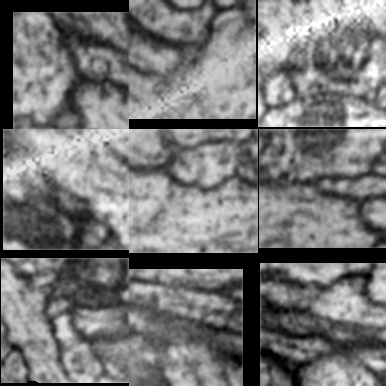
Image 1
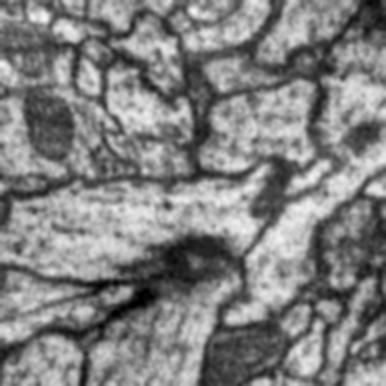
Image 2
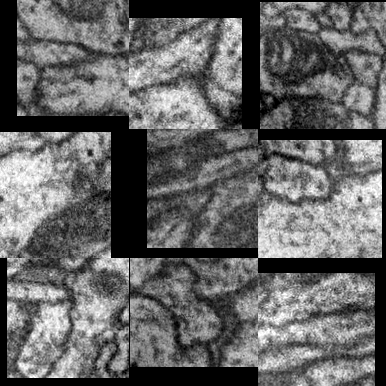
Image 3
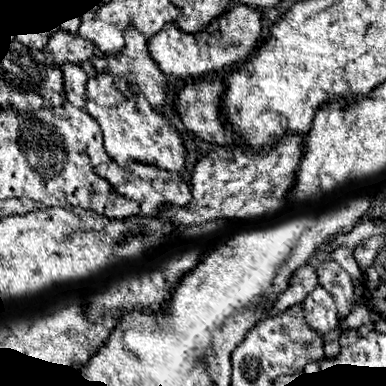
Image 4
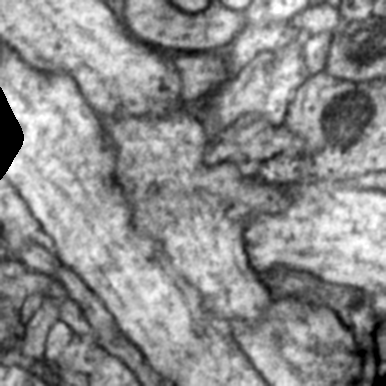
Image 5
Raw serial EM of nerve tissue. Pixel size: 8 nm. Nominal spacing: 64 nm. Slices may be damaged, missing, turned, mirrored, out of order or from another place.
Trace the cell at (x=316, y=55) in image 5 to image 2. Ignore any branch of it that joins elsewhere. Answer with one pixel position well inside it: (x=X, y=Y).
(x=91, y=80)

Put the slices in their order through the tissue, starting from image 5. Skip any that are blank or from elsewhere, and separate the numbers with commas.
5, 4, 2, 1, 3

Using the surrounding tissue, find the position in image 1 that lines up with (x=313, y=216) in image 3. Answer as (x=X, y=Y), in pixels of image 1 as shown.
(x=185, y=204)

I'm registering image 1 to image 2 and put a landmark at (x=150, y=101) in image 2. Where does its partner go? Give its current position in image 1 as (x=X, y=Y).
(x=221, y=91)

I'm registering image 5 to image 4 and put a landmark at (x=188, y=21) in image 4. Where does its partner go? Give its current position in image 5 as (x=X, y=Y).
(x=195, y=2)

